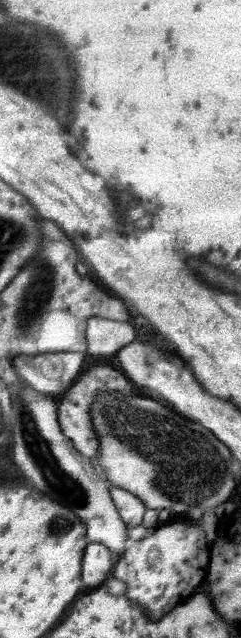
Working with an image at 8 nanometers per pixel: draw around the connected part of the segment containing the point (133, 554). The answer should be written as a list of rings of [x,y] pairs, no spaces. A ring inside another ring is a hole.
[[[188,520],[190,524],[182,524],[182,522],[170,522],[164,525],[158,525],[151,529],[149,534],[142,540],[129,543],[128,548],[118,557],[116,566],[114,566],[114,578],[125,582],[126,591],[124,596],[129,598],[134,604],[140,604],[142,608],[146,608],[150,612],[150,618],[158,620],[164,614],[168,614],[175,606],[183,603],[189,596],[192,596],[198,590],[198,586],[204,582],[206,578],[206,564],[208,564],[208,556],[204,554],[204,546],[206,546],[206,536],[200,528],[200,523],[194,523]],[[152,549],[157,549],[160,555],[156,563],[150,565],[148,563],[148,553]]]

